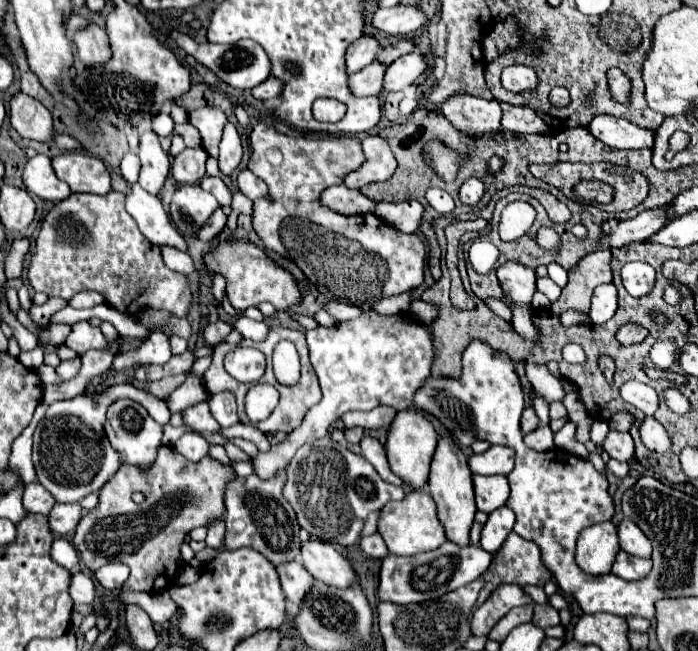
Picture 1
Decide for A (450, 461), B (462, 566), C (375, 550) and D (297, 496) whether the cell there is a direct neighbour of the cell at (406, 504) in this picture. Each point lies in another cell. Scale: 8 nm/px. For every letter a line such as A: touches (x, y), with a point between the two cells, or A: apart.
A: touches (437, 512)
B: touches (418, 552)
C: touches (383, 542)
D: touches (393, 501)

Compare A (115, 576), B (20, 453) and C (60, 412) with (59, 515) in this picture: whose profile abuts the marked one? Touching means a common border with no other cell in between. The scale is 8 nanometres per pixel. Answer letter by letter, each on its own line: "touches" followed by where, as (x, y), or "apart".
A: apart
B: apart
C: touches (68, 502)

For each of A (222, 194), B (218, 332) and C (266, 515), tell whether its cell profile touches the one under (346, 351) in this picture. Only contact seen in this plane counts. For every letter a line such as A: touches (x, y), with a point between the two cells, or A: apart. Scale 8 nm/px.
A: apart
B: apart
C: touches (268, 478)

